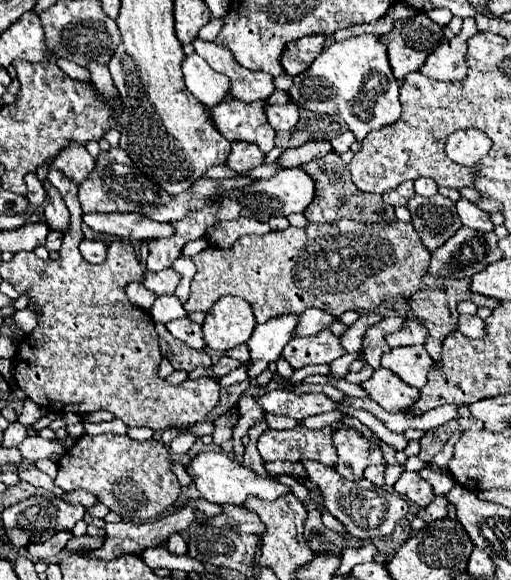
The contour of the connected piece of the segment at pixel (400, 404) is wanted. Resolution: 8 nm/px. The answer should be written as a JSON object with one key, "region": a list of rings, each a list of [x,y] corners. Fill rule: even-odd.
{"region":[[[383,367],[375,369],[373,377],[361,383],[361,387],[389,413],[409,413],[409,405],[419,397],[415,387],[405,385],[397,375]]]}

